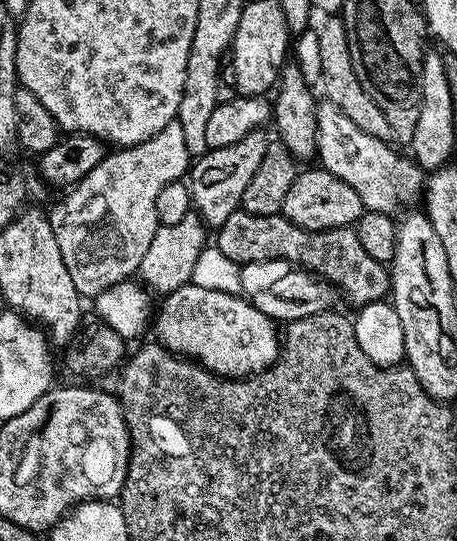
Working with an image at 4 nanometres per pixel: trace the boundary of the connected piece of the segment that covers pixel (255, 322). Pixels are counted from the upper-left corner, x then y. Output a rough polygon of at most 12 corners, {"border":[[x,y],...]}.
{"border":[[190,281],[160,302],[156,342],[230,379],[281,354],[278,324]]}

